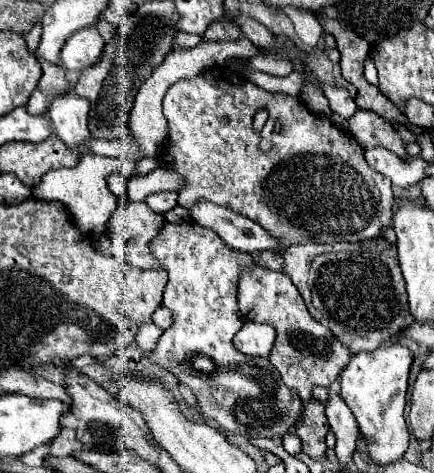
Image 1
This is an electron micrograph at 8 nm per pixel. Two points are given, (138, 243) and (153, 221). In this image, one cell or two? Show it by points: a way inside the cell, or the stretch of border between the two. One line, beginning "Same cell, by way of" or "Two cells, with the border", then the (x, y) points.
Same cell, by way of (148, 233)

